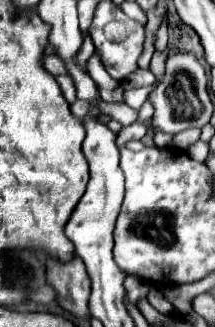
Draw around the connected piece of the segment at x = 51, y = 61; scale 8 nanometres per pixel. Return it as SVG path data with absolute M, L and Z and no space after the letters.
M46 56L44 64L46 64L46 70L48 70L50 74L54 74L54 76L68 74L68 68L66 68L66 64L64 64L64 62L62 62L58 56Z

